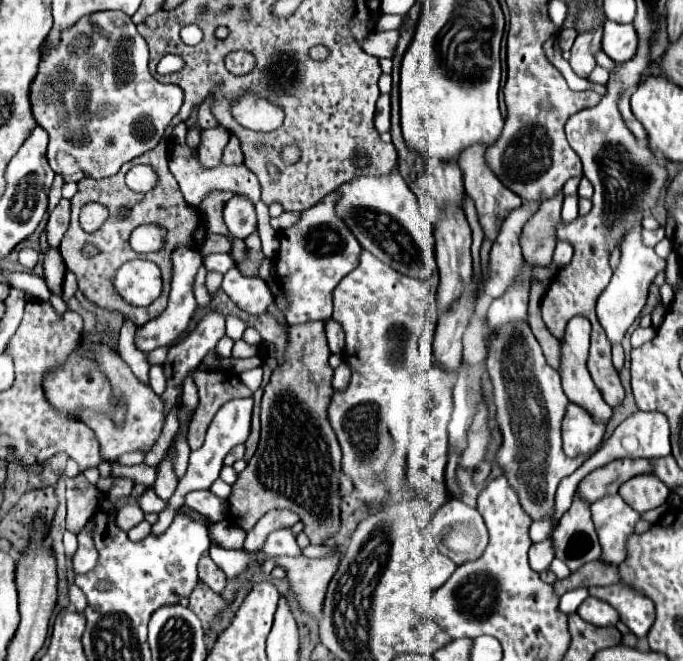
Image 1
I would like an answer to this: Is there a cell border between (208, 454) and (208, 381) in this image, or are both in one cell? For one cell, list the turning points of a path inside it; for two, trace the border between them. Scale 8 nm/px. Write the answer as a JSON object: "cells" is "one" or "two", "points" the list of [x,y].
{"cells":"two","points":[[190,450],[197,450],[203,446],[209,425],[211,425],[211,423],[213,422],[215,415],[229,401],[232,401],[233,399],[252,397]]}

